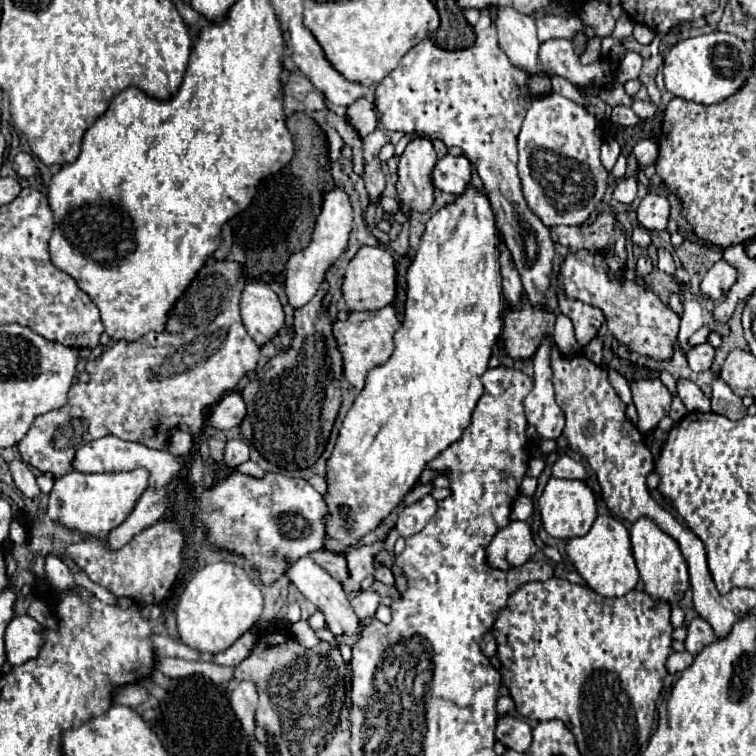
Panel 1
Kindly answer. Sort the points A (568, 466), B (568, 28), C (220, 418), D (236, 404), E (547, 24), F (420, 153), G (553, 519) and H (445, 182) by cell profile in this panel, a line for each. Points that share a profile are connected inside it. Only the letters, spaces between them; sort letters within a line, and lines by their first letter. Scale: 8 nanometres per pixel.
A
B E
C D
F
G
H

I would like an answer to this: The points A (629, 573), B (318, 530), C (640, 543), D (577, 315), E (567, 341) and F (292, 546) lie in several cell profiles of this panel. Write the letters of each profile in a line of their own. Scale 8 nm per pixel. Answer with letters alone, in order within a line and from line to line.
A
B F
C
D
E

